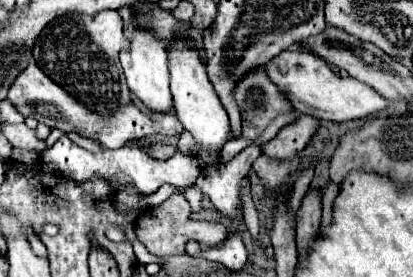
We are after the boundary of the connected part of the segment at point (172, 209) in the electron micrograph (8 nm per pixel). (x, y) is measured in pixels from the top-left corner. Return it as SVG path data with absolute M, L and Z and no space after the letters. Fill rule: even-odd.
M173 194L169 196L163 204L155 206L155 208L147 208L141 218L135 222L135 234L137 238L145 244L145 248L155 254L155 256L175 256L175 254L183 254L183 246L189 242L189 240L195 240L199 244L205 244L205 246L219 246L225 242L225 238L231 236L231 230L219 222L197 222L197 220L191 220L189 218L189 212L191 212L191 206L189 202L179 196L179 194Z

